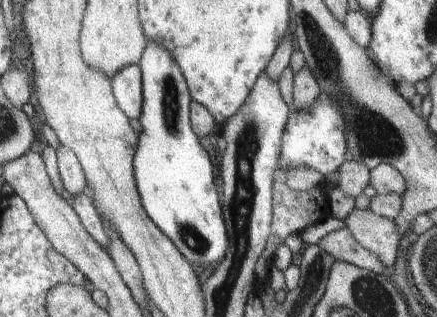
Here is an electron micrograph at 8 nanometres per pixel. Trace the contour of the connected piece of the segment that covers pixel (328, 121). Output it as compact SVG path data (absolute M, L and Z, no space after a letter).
M318 92L315 102L303 110L289 110L281 135L277 167L284 170L310 168L323 176L336 171L346 159L347 149L343 134L343 119L337 101L324 92Z

